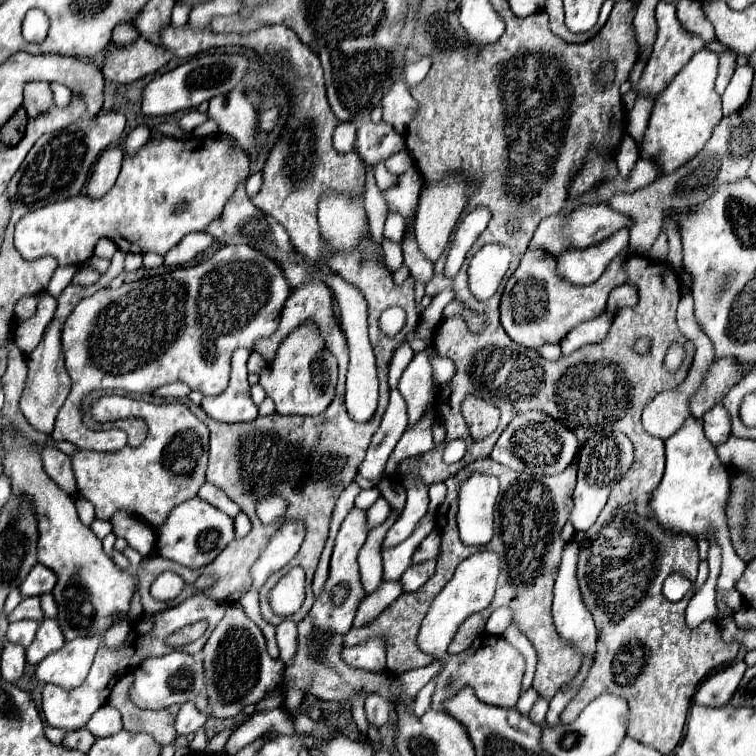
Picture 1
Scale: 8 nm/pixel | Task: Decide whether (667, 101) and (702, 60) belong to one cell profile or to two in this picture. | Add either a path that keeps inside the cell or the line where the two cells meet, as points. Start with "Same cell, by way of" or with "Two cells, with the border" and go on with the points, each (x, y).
Same cell, by way of (680, 79)

